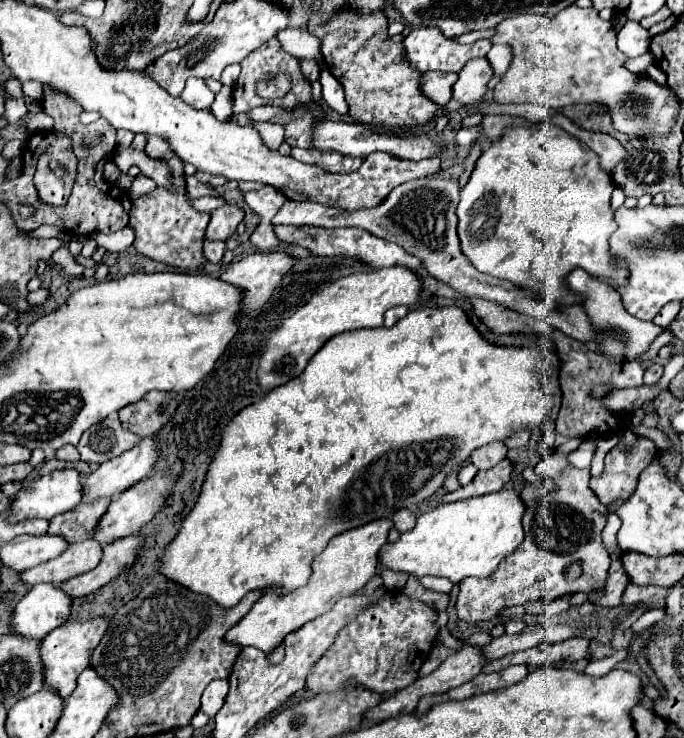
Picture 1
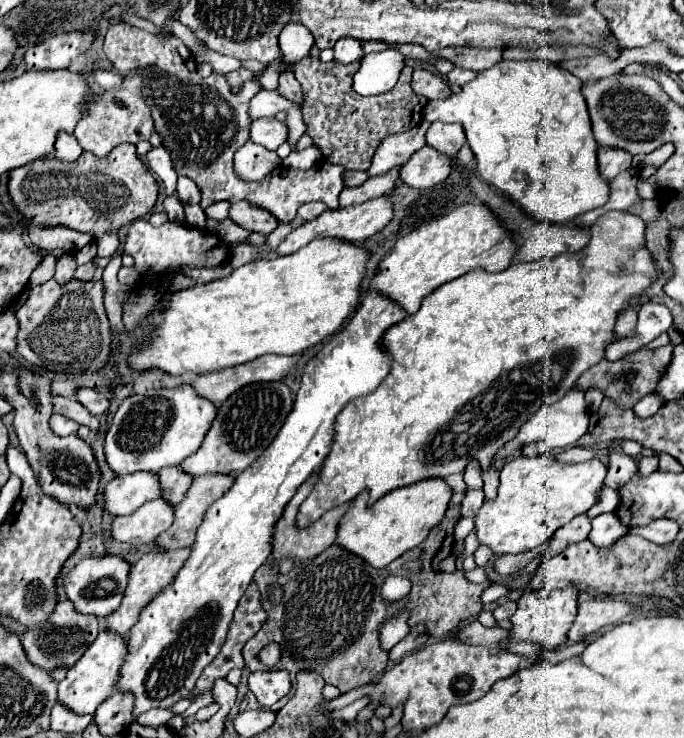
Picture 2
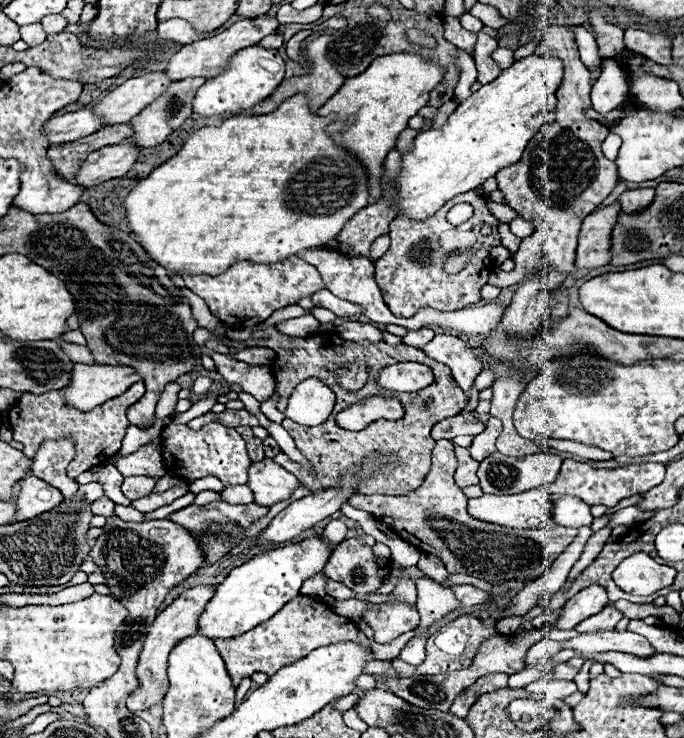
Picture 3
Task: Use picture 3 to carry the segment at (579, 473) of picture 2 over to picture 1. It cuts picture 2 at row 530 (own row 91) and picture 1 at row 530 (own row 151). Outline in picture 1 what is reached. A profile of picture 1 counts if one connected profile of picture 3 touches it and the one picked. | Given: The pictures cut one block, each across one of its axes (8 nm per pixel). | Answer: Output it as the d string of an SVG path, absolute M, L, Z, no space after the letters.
M504 488L498 492L468 498L468 500L438 504L436 508L420 514L416 520L416 526L410 532L400 534L398 542L386 544L380 550L378 558L386 568L402 570L402 572L408 572L410 576L426 576L426 574L444 576L454 584L458 584L468 576L490 576L496 572L500 562L508 554L514 554L522 544L524 540L522 518L524 518L524 502L520 502L520 492L514 488Z

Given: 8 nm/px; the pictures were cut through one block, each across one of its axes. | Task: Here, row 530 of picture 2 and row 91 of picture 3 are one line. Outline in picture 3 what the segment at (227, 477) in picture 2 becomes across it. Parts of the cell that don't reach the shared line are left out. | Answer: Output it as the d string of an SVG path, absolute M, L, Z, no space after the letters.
M188 78L188 80L180 80L180 82L172 82L166 92L162 96L158 96L156 100L152 100L138 116L134 116L128 124L132 126L134 134L130 136L132 144L138 148L148 148L148 146L156 146L160 142L164 142L176 128L180 128L184 124L184 120L192 114L192 98L196 94L196 90L206 82L206 78Z

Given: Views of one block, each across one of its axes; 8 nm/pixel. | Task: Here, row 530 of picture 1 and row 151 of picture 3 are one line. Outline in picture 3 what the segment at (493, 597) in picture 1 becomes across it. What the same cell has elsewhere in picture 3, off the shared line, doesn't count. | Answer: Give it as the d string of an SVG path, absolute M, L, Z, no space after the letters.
M558 12L550 20L550 26L544 32L544 40L536 50L538 56L556 56L564 64L564 76L562 76L562 82L556 90L556 98L558 98L556 116L554 116L552 122L544 124L538 134L532 136L532 146L526 146L520 162L516 162L514 166L508 166L508 168L504 168L496 174L498 190L504 194L508 206L514 208L524 220L532 222L532 226L534 226L534 232L528 238L522 238L520 250L514 254L516 268L512 272L496 270L494 274L490 274L488 284L498 286L498 288L522 284L524 278L528 278L528 274L540 272L540 270L556 270L560 274L566 274L568 278L574 276L574 272L576 272L576 266L574 266L574 262L576 262L576 238L578 238L582 220L588 214L592 214L596 210L596 206L602 204L602 200L614 190L614 186L618 182L616 164L612 160L608 160L602 154L602 148L600 148L610 130L606 126L594 122L594 120L584 118L584 110L592 106L590 104L590 88L592 88L590 72L586 70L586 66L582 64L582 60L578 56L578 48L576 48L574 36L570 32L572 26L564 24L564 20L566 20L566 16L562 12Z

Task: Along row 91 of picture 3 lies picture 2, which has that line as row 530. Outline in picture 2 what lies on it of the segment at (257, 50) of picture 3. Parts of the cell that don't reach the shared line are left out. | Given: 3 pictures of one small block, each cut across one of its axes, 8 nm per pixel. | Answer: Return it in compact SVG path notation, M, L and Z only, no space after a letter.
M368 288L352 320L336 336L332 336L332 340L314 358L308 360L294 408L288 414L278 436L272 440L268 450L264 450L264 454L260 454L260 458L256 458L256 462L248 466L248 470L242 470L236 476L236 482L228 490L228 494L224 494L224 498L208 508L204 522L198 528L196 542L192 544L190 558L184 562L174 582L142 610L138 624L132 626L132 630L128 632L128 656L124 660L116 686L118 690L128 690L136 696L134 716L140 716L150 708L170 708L182 698L196 698L192 690L196 688L198 676L220 652L238 600L244 596L254 572L268 558L268 538L272 538L272 526L276 526L276 522L280 520L284 504L290 502L298 486L306 482L306 478L316 472L328 456L334 444L334 422L340 410L344 410L344 406L348 406L352 400L372 394L390 374L392 356L386 352L382 338L392 324L402 322L406 316L408 312L392 302L386 294L376 288Z

